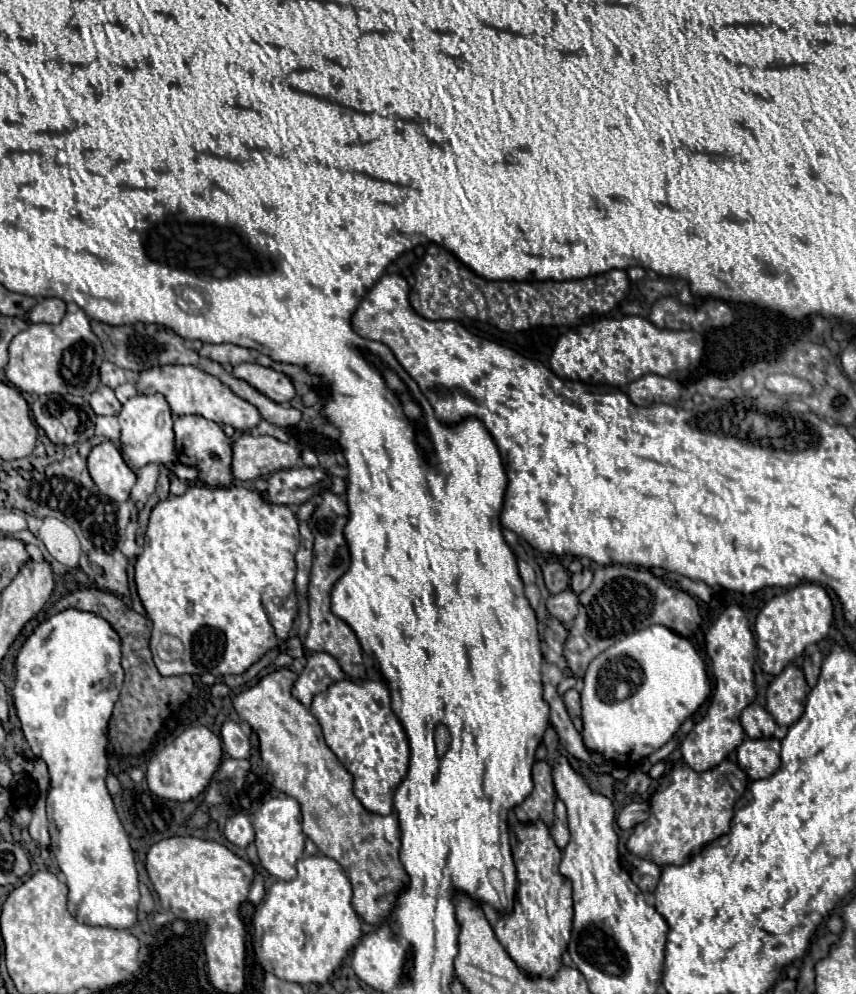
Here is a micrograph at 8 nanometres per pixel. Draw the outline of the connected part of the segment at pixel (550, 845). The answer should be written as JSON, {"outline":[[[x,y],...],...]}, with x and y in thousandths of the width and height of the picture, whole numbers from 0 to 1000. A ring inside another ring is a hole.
{"outline":[[[633,825],[621,829],[603,829],[600,839],[605,843],[605,851],[600,855],[600,869],[605,877],[603,909],[596,920],[584,922],[579,926],[577,940],[607,976],[612,976],[619,982],[645,984],[657,974],[657,962],[666,948],[666,885],[652,879],[652,867],[657,859],[647,849],[640,831]]]}

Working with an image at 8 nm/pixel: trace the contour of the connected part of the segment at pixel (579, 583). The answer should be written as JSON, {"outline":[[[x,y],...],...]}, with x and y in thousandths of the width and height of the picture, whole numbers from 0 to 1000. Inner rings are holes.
{"outline":[[[680,573],[678,577],[668,577],[668,586],[666,586],[666,594],[671,598],[678,598],[682,596],[692,586],[692,575],[689,573]]]}

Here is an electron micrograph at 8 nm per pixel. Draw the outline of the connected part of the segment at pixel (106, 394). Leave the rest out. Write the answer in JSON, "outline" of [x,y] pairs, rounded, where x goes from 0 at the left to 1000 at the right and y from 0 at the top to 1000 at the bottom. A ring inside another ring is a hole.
{"outline":[[[117,388],[107,398],[105,398],[105,408],[114,419],[136,419],[143,410],[138,404],[136,396],[126,388]]]}

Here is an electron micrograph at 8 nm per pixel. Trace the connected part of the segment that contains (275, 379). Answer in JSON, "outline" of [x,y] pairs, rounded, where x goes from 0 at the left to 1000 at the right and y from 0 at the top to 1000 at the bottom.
{"outline":[[[287,364],[278,366],[273,368],[273,378],[287,382],[292,388],[297,388],[299,392],[304,392],[306,396],[311,396],[315,402],[325,406],[339,404],[346,396],[343,386],[334,376],[304,366],[287,366]]]}

